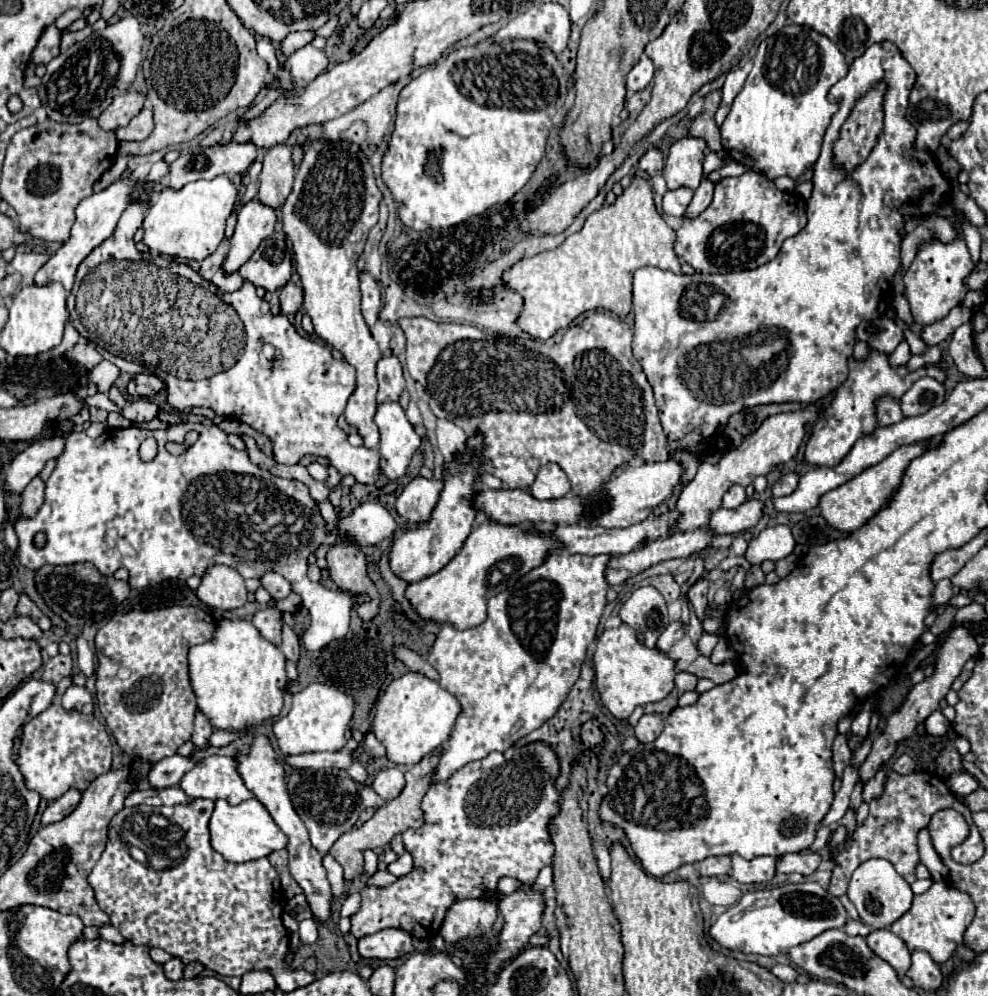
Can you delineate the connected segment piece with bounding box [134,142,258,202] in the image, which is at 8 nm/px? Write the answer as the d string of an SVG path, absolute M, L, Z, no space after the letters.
M230 142L228 146L194 148L192 152L182 152L180 158L170 164L170 180L168 180L168 186L166 184L160 184L160 182L154 182L150 194L144 194L144 192L136 190L134 192L134 198L142 198L142 200L150 200L152 202L152 196L158 196L164 188L182 188L188 182L194 182L194 180L200 180L200 178L212 180L214 176L220 176L220 174L228 174L228 176L242 174L256 160L256 154L258 154L258 150L254 148L254 144L236 144L236 142Z

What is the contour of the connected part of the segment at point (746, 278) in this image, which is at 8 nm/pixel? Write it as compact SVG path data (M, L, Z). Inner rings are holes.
M880 42L880 44L872 44L860 58L856 58L852 62L852 66L850 66L850 72L830 88L830 100L834 100L834 102L840 100L840 110L832 116L832 122L826 128L826 134L824 134L824 140L822 140L822 152L820 152L814 168L812 168L812 172L814 172L814 178L812 178L814 192L806 202L808 224L798 236L792 236L782 244L782 248L780 248L780 252L778 252L778 256L774 260L770 260L768 264L764 264L760 268L754 268L754 270L730 272L730 274L702 274L702 272L696 272L696 274L688 276L688 274L674 274L674 272L660 270L660 268L650 268L650 266L640 268L640 270L634 272L634 290L632 290L632 294L634 294L634 298L632 298L634 342L632 342L632 352L634 352L634 358L642 364L642 370L644 370L644 374L646 374L646 378L648 378L652 390L654 390L656 408L658 408L658 414L660 414L662 428L664 428L664 432L668 436L668 442L680 440L690 432L698 432L702 438L712 438L714 434L718 434L718 432L722 432L726 428L732 414L736 414L736 412L740 412L744 408L758 406L758 404L772 404L772 402L810 404L810 402L816 402L816 400L828 396L830 392L834 392L846 380L848 360L850 360L852 348L856 344L858 324L862 320L872 320L872 318L882 316L890 306L890 280L892 280L894 272L900 266L900 242L902 242L902 236L900 236L898 230L902 226L904 216L928 214L928 212L934 210L934 204L948 202L950 196L952 196L950 182L940 174L934 156L930 152L922 152L922 150L916 150L912 146L916 132L910 126L910 122L904 118L904 114L906 114L906 108L908 108L908 94L910 94L910 90L914 86L914 80L916 80L916 74L910 68L910 64L902 58L898 48L894 48L892 42ZM878 80L888 82L888 94L884 98L884 132L878 138L878 144L870 152L868 160L860 168L856 168L854 172L838 170L838 168L832 166L832 142L838 138L838 130L844 124L844 120L848 118L848 114L850 114L852 106L856 104L856 100ZM704 346L708 346L708 350L712 350L710 354L714 358L688 358L690 354L698 352Z

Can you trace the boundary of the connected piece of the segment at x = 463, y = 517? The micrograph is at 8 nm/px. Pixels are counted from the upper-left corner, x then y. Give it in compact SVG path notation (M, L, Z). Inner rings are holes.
M476 432L468 438L466 452L458 452L454 460L444 462L442 468L444 488L440 492L440 500L436 508L432 510L430 520L420 522L414 530L406 530L398 534L398 538L394 540L394 546L390 550L390 568L394 570L396 576L404 578L406 582L418 582L430 574L436 574L460 552L462 544L470 536L472 522L478 512L474 506L474 498L480 492L476 488L476 480L480 478L482 466L486 462L482 450L484 450L484 434Z

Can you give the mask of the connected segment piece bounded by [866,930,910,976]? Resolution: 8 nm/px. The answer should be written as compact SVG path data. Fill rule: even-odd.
M874 930L866 936L866 942L878 956L882 956L882 960L886 960L900 976L904 976L906 968L910 966L910 950L902 938L890 930Z

